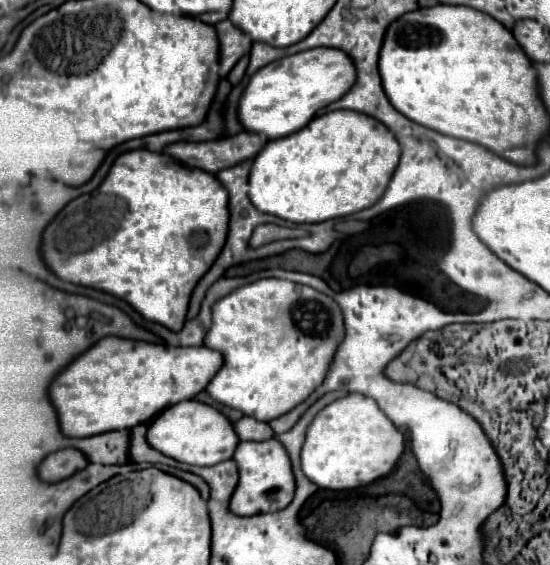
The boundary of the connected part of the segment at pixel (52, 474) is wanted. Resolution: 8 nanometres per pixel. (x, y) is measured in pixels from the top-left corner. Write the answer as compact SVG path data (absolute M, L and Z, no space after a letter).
M66 448L66 450L58 450L48 454L40 466L38 466L38 478L42 482L60 482L68 476L72 476L76 470L82 470L84 466L88 466L88 462L84 462L84 456L78 454L78 450Z

